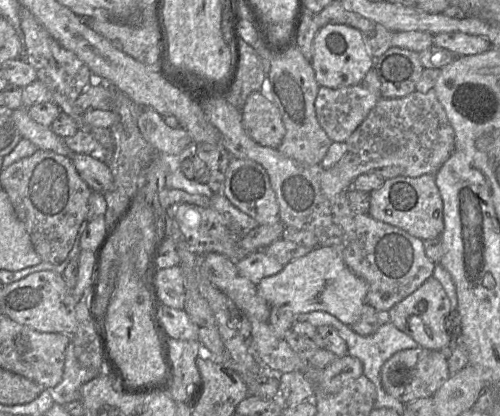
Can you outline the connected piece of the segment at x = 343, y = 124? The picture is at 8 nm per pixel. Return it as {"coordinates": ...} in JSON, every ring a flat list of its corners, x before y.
{"coordinates":[[360,85,336,89,320,86,315,99,316,117,331,141,346,143,346,140,364,121,379,99,380,91,372,93]]}

